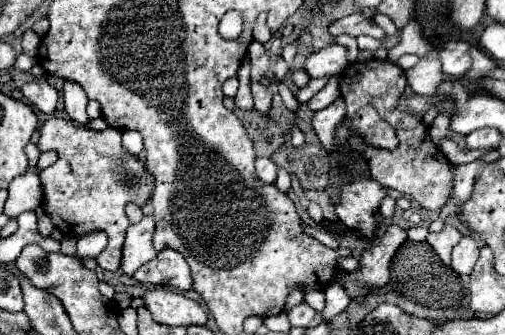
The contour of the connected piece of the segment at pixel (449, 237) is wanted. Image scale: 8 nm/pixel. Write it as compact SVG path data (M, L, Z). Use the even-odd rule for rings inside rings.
M447 223L447 225L443 227L443 231L439 231L439 233L429 231L427 243L433 247L433 251L439 255L439 259L449 265L449 263L451 263L451 249L459 243L461 237L463 237L461 231L459 231L457 227L453 227L453 225Z

